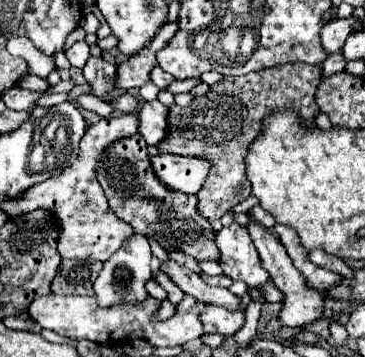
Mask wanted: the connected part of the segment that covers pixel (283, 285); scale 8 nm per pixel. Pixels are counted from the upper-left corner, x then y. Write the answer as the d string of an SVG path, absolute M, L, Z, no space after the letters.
M251 221L249 223L249 233L251 233L251 239L259 251L259 257L263 261L263 267L269 271L271 275L271 281L275 283L275 287L285 295L283 297L283 309L281 309L281 315L279 315L279 321L281 325L285 327L303 327L315 319L321 317L323 313L323 297L317 295L317 291L309 291L309 287L305 287L305 279L299 275L299 271L293 267L283 243L271 235L261 223L257 221Z

